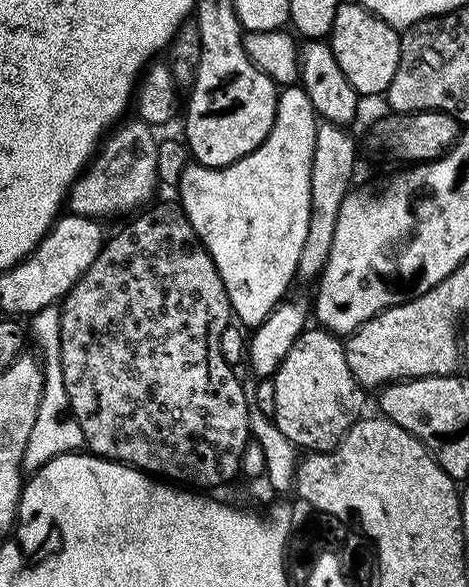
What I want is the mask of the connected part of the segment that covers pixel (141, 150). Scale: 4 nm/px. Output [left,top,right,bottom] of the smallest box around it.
[66,121,160,219]

